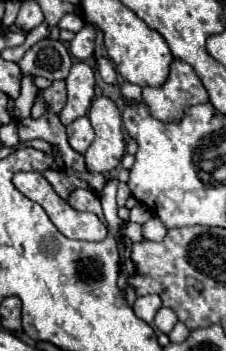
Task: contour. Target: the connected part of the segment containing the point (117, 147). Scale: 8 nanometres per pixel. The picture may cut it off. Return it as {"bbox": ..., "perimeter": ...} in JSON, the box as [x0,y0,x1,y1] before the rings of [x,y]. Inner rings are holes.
{"bbox":[85,96,125,172],"perimeter":[[[101,96],[95,98],[89,110],[89,120],[95,130],[95,140],[85,152],[85,166],[91,172],[113,172],[125,154],[125,134],[117,106]]]}

